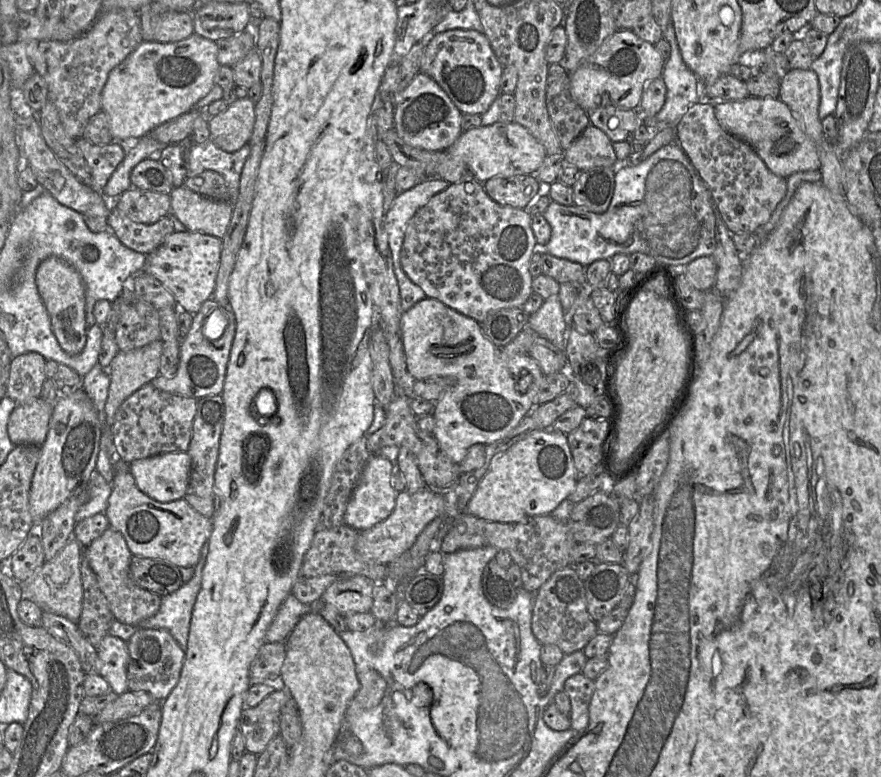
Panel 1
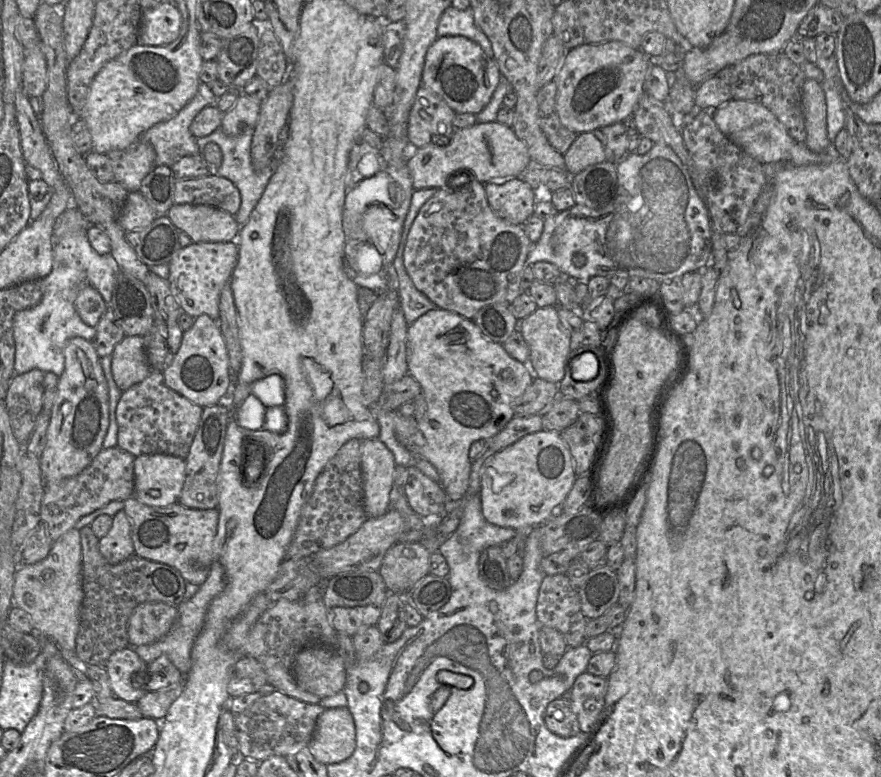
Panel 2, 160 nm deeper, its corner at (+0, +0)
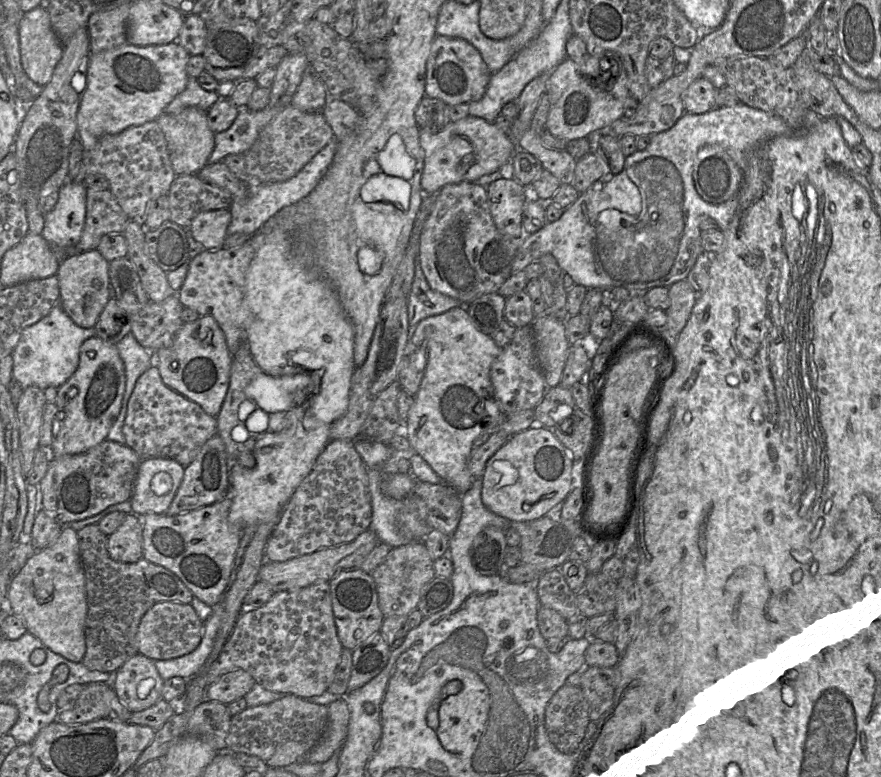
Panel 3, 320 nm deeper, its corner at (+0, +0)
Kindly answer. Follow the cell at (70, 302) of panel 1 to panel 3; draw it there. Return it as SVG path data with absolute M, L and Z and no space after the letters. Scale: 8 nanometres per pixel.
M97 336L87 339L80 348L77 370L57 390L58 421L50 456L84 453L106 440L120 413L125 386L125 365L116 344Z

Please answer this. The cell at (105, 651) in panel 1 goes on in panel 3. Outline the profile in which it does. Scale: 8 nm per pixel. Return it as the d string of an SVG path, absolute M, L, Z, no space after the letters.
M138 653L114 673L111 687L131 713L143 711L161 699L164 680L154 661Z

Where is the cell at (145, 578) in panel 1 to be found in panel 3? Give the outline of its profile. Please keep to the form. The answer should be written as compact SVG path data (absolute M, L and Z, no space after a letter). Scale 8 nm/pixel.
M97 524L77 532L81 564L85 575L87 614L86 652L81 661L89 670L115 673L138 654L136 634L142 617L155 604L191 604L194 595L170 570L141 558L135 563L113 560L107 550L108 536Z

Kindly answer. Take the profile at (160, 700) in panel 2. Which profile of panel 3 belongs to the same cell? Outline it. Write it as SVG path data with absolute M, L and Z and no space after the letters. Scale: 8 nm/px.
M329 582L278 592L261 608L239 615L218 658L205 669L206 687L228 672L243 669L266 690L310 699L328 691L342 650Z

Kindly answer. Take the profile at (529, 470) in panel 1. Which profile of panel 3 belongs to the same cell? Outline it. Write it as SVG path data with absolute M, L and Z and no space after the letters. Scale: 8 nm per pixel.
M529 428L513 434L487 461L482 475L481 499L494 514L510 521L532 521L545 515L559 515L562 502L574 487L574 460L548 428Z

